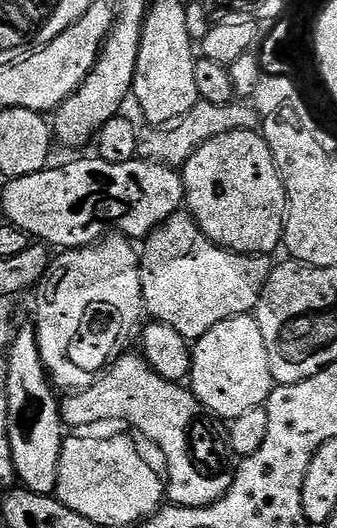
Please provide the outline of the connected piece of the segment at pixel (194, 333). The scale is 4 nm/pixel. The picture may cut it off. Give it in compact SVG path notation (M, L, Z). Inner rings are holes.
M180 209L141 243L139 272L146 314L156 323L177 329L181 337L197 341L213 325L254 312L271 276L271 261L265 255L238 255L218 247L188 212Z

